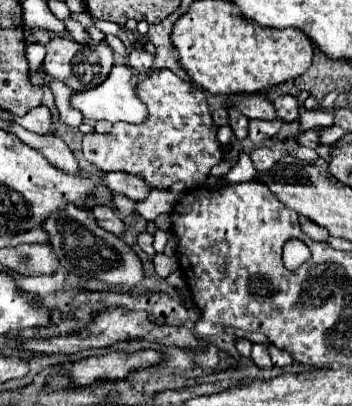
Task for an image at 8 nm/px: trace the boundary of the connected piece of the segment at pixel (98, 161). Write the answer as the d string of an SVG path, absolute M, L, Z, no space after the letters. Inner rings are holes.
M167 68L151 70L147 78L137 86L137 94L149 110L145 122L115 122L109 134L93 132L83 136L83 156L101 170L131 172L145 178L155 188L167 190L173 182L179 180L189 188L201 186L211 168L219 164L225 154L217 140L217 126L209 114L205 94L195 84L183 82Z

